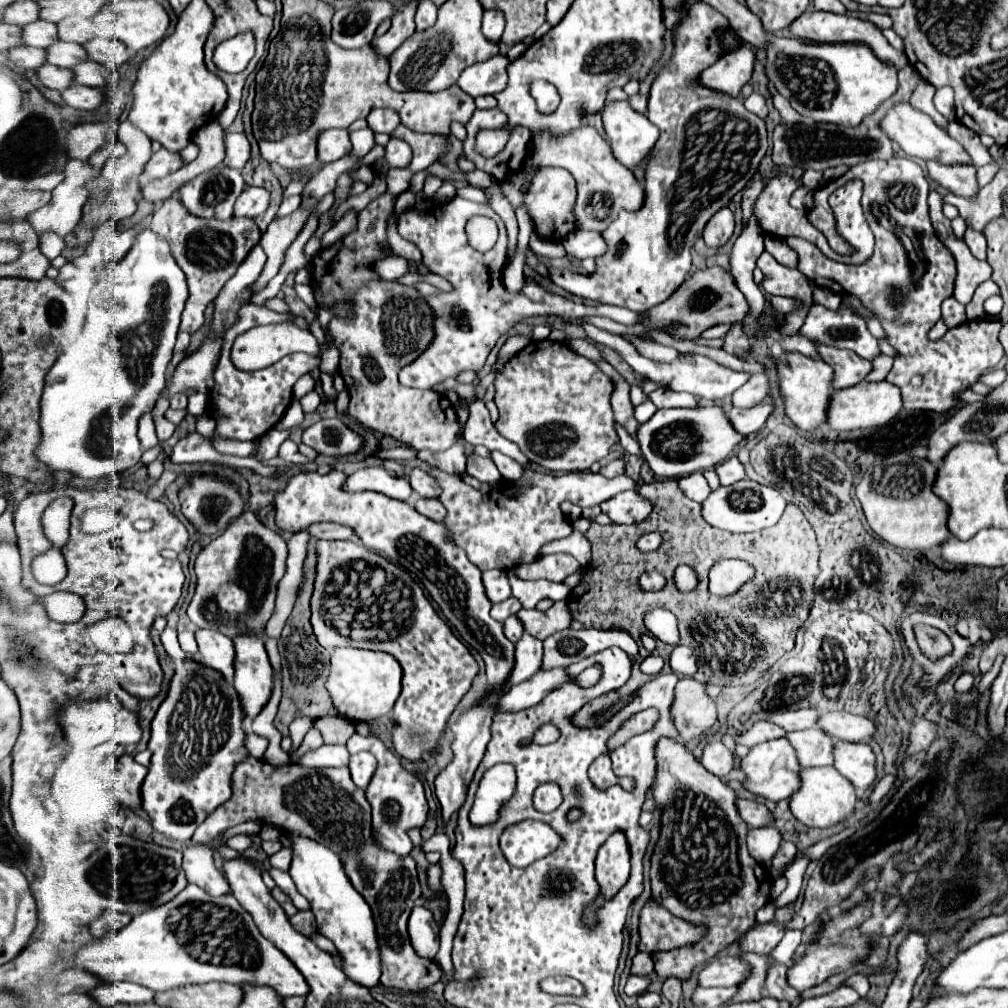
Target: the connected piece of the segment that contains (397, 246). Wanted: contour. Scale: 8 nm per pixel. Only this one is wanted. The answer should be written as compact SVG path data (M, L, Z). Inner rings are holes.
M396 216L390 218L390 228L388 228L388 242L394 250L396 256L402 256L406 260L414 260L414 262L420 262L420 250L412 244L412 242L406 242L400 238L400 234L396 232Z

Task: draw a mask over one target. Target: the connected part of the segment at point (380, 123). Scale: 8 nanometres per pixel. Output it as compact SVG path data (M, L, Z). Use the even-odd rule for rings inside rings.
M386 108L386 110L372 110L370 116L368 116L368 126L374 132L390 134L390 132L396 130L398 124L400 124L400 116L394 110L390 110L390 108Z

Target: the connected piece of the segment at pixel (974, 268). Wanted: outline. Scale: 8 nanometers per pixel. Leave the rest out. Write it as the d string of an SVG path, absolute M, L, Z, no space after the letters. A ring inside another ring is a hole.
M930 190L928 196L928 204L930 204L930 216L932 216L932 226L938 232L938 238L942 240L942 244L952 252L954 260L956 260L956 282L954 282L954 298L960 304L968 304L972 300L974 290L990 278L990 268L986 262L978 260L972 256L972 252L968 250L968 246L958 240L952 230L950 230L950 220L942 214L942 196L936 190Z

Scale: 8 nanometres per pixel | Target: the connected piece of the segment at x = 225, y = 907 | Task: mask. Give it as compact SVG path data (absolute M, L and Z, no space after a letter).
M188 884L176 900L152 912L134 916L120 932L92 940L76 954L76 966L102 978L102 982L134 982L164 992L188 984L230 982L270 986L280 996L306 996L308 984L300 970L268 942L252 916L232 894L210 896L196 884Z

